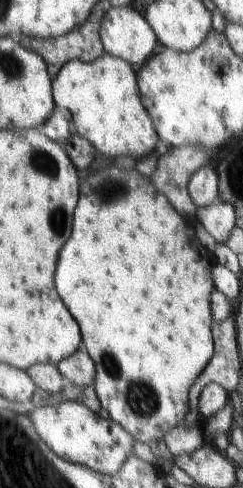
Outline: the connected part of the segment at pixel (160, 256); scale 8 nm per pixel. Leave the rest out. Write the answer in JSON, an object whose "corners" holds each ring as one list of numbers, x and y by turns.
{"corners":[[110,157,110,165,105,169,97,169,85,177,85,187,81,187,81,203,77,205,77,223,73,223,73,239,69,239,69,247,61,251,61,267,57,267,57,291,61,291,61,300,69,303,69,310,77,315,80,331,85,331,83,345,94,362,96,375,93,389,100,402,103,415,117,423,131,438,149,444,162,439,169,429,174,429,185,422,190,412,189,391,197,377,206,370,206,366,215,354,212,337,212,310,210,296,215,288,212,267,215,265,213,253,200,245,193,235,193,227,185,221,171,205,170,200,155,189,150,177,138,173,136,169,119,168,116,157]]}

